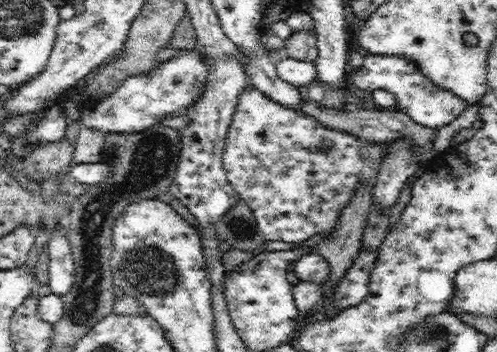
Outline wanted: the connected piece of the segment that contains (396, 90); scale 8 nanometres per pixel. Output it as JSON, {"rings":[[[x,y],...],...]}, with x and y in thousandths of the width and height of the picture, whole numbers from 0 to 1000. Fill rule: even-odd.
{"rings":[[[740,151],[732,159],[730,190],[714,199],[704,196],[700,222],[706,222],[708,236],[714,236],[722,253],[785,259],[795,273],[797,310],[829,332],[831,344],[867,364],[883,366],[891,355],[907,349],[946,301],[940,287],[924,278],[907,256],[871,239],[851,210],[851,199],[843,199],[843,188],[815,159],[767,159]]]}

